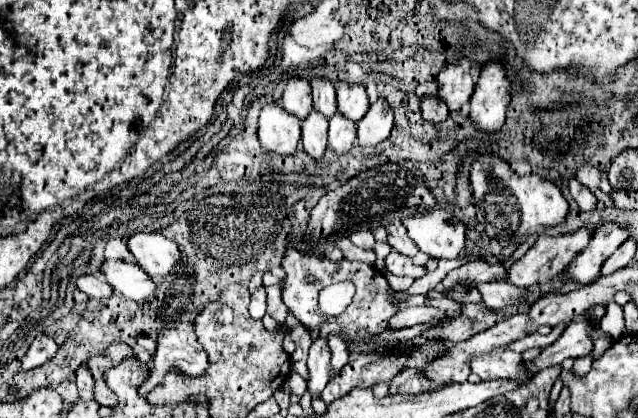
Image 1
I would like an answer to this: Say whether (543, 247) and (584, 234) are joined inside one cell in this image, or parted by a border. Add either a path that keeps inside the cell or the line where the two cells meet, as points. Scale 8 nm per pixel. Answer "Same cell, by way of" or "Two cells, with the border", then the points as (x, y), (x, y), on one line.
Same cell, by way of (563, 243)

